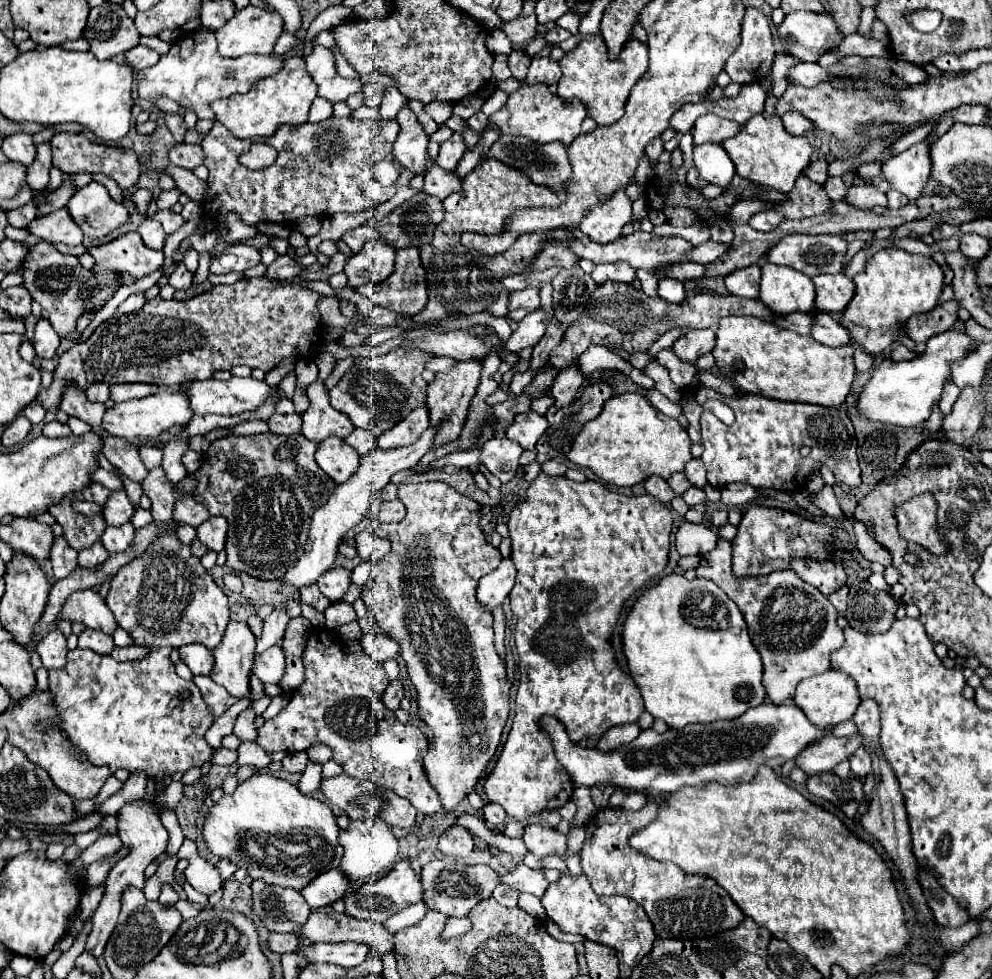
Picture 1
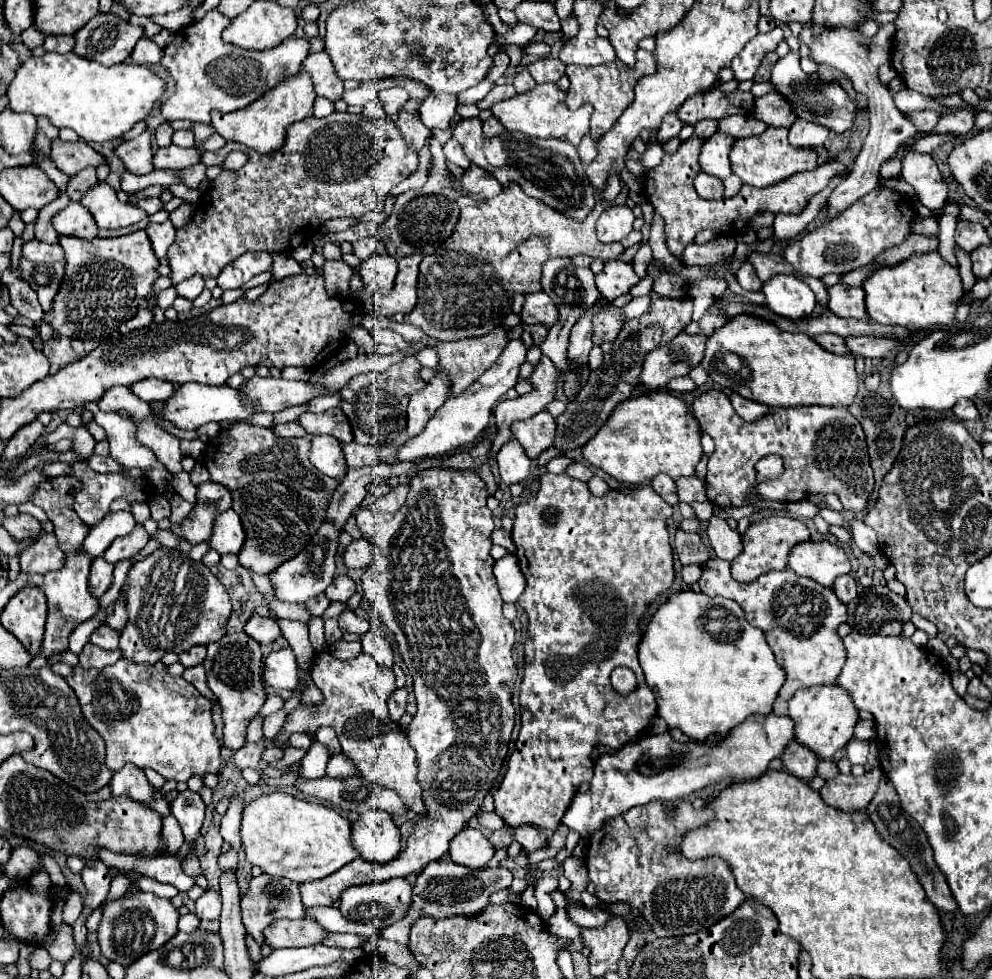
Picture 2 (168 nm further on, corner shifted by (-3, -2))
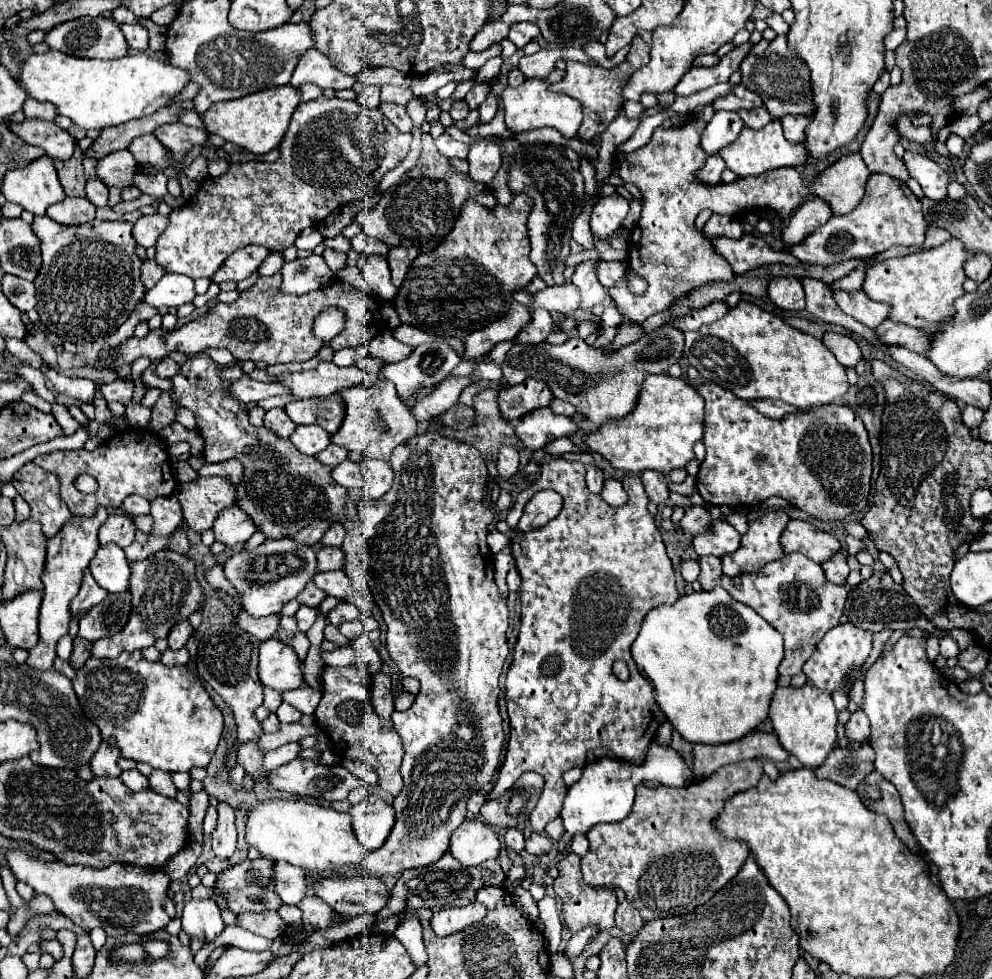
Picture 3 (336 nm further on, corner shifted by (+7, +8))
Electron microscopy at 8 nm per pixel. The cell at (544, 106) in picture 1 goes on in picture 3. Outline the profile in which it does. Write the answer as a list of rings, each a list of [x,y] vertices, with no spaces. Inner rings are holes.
[[[552,70],[548,78],[528,78],[522,86],[518,88],[506,88],[500,94],[500,102],[504,108],[506,116],[506,128],[512,132],[528,132],[544,126],[556,128],[564,138],[576,138],[580,122],[582,122],[582,108],[578,100],[572,100],[570,96],[564,94],[554,94],[548,90],[550,82],[562,80],[564,72],[562,70]]]

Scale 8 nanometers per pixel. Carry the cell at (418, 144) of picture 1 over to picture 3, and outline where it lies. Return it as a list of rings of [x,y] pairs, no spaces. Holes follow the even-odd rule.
[[[382,102],[382,104],[380,104],[380,112],[382,112],[400,132],[410,132],[410,130],[412,130],[412,120],[410,120],[410,116],[406,114],[404,106]]]

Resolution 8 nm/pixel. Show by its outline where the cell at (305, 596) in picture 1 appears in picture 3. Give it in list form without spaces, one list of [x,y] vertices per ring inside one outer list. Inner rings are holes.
[[[308,582],[306,584],[306,588],[300,592],[300,596],[296,598],[300,604],[304,604],[304,606],[312,606],[312,608],[316,608],[316,606],[320,606],[320,602],[326,598],[326,592],[322,592],[320,588],[316,588],[316,584],[314,582]]]

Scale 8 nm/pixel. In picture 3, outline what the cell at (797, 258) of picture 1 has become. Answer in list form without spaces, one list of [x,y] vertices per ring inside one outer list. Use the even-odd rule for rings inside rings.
[[[872,174],[868,178],[864,198],[852,212],[832,216],[824,226],[808,234],[800,244],[792,244],[792,248],[786,248],[786,252],[796,256],[802,264],[828,266],[850,258],[874,256],[894,244],[920,246],[924,242],[924,230],[926,220],[922,214],[922,206],[912,190],[896,178],[890,178],[886,174]]]

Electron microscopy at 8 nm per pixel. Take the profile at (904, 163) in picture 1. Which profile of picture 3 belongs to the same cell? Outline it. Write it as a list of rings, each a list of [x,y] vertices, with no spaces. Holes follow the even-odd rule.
[[[906,150],[904,164],[908,168],[910,178],[914,178],[922,186],[926,198],[930,200],[946,198],[946,186],[950,182],[950,176],[932,158],[928,158],[926,154]]]

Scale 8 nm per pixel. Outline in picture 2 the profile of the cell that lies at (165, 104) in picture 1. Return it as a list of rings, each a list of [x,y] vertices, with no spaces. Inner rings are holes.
[[[174,120],[174,122],[170,122],[170,126],[174,128],[174,130],[192,130],[194,132],[194,136],[196,136],[196,144],[194,144],[194,148],[202,154],[204,152],[204,148],[202,148],[202,144],[204,144],[204,140],[208,140],[212,134],[214,134],[214,128],[212,126],[204,126],[204,124],[198,124],[198,122],[190,122],[190,120]]]

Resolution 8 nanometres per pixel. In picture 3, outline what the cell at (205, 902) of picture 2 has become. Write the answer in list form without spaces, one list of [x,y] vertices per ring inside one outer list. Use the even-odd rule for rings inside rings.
[[[212,898],[186,902],[182,910],[182,928],[190,936],[202,936],[204,942],[214,940],[224,930],[220,908]]]

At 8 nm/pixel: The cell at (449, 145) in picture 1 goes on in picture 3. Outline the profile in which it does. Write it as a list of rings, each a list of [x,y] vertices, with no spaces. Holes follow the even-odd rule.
[[[444,132],[440,138],[436,138],[434,144],[436,144],[438,152],[440,152],[442,156],[446,156],[446,158],[460,158],[460,160],[464,160],[464,158],[468,156],[468,146],[462,144],[462,142],[452,140],[446,132]]]

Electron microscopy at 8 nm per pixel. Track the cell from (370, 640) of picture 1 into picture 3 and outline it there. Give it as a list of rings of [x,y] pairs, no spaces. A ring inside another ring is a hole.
[[[352,620],[352,622],[344,622],[338,626],[340,632],[348,638],[348,640],[356,640],[360,634],[364,634],[364,626],[360,620]]]

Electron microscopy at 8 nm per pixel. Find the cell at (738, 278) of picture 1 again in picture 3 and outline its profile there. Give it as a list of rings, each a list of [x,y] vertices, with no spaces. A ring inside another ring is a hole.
[[[744,234],[740,240],[728,240],[728,238],[714,238],[712,240],[718,254],[722,254],[728,264],[732,266],[734,274],[746,274],[752,268],[758,268],[762,264],[786,264],[786,266],[798,266],[802,264],[788,252],[774,250],[768,242],[754,234]]]

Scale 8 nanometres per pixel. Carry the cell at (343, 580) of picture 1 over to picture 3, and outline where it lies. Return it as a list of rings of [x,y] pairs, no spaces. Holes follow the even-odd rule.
[[[332,570],[332,572],[318,572],[314,576],[314,584],[324,590],[330,596],[336,598],[346,598],[354,592],[354,586],[350,578],[344,574],[344,570]]]

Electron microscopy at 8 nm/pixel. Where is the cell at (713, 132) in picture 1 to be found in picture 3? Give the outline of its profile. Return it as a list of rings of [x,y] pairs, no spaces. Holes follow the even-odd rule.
[[[762,106],[762,108],[754,108],[754,110],[738,110],[738,114],[740,114],[740,118],[744,120],[744,126],[754,128],[754,130],[758,130],[758,128],[762,128],[762,126],[766,126],[768,122],[774,120],[764,106]]]

